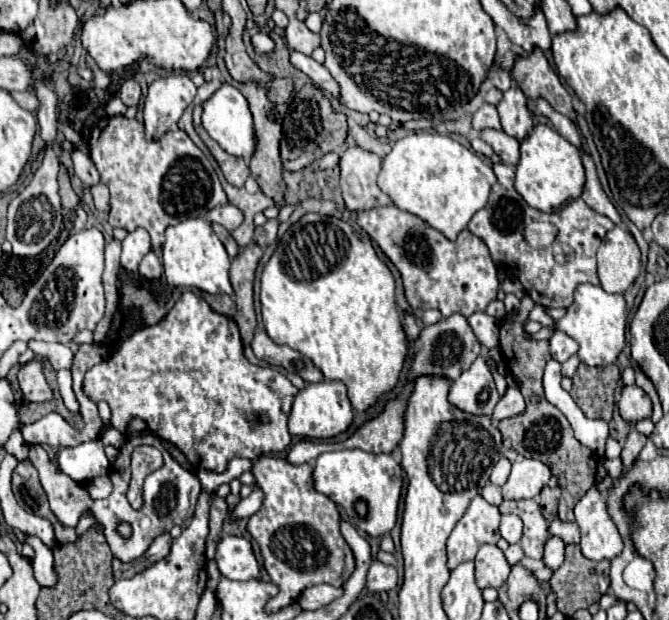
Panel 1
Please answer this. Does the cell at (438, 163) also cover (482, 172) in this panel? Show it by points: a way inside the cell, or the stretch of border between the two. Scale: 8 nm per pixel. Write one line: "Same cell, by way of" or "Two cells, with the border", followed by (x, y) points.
Same cell, by way of (480, 164)

